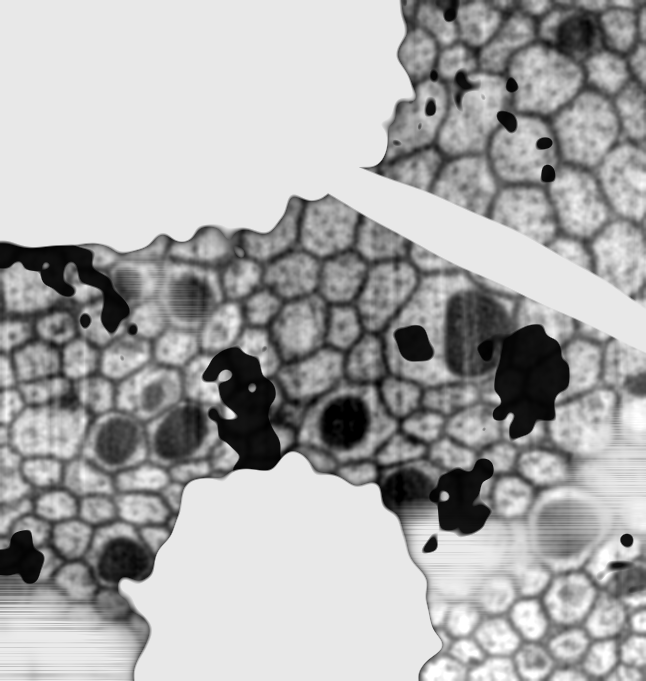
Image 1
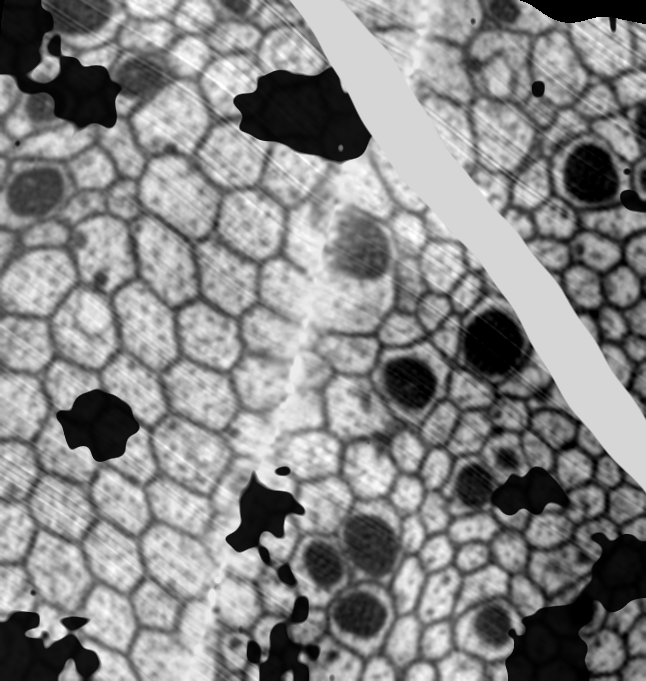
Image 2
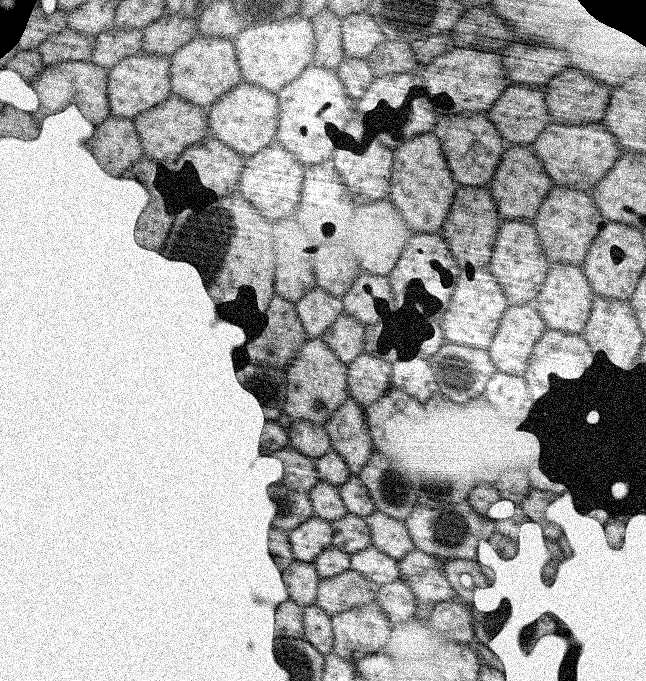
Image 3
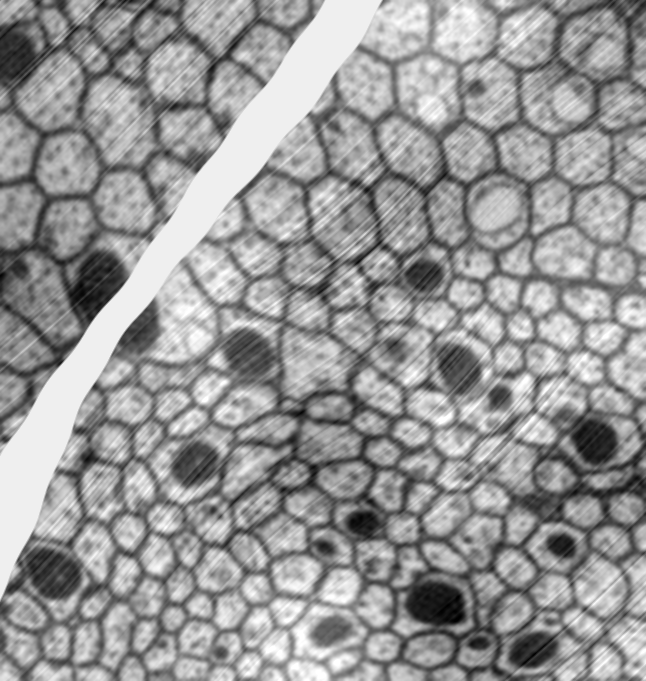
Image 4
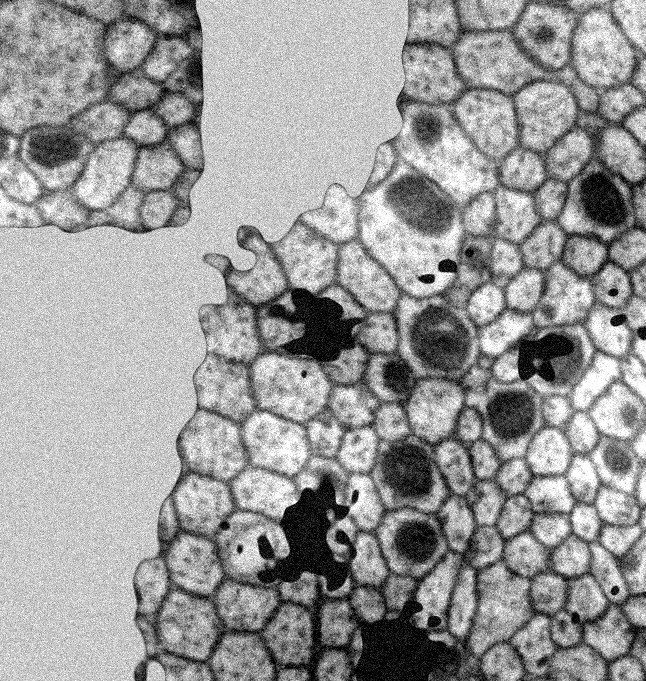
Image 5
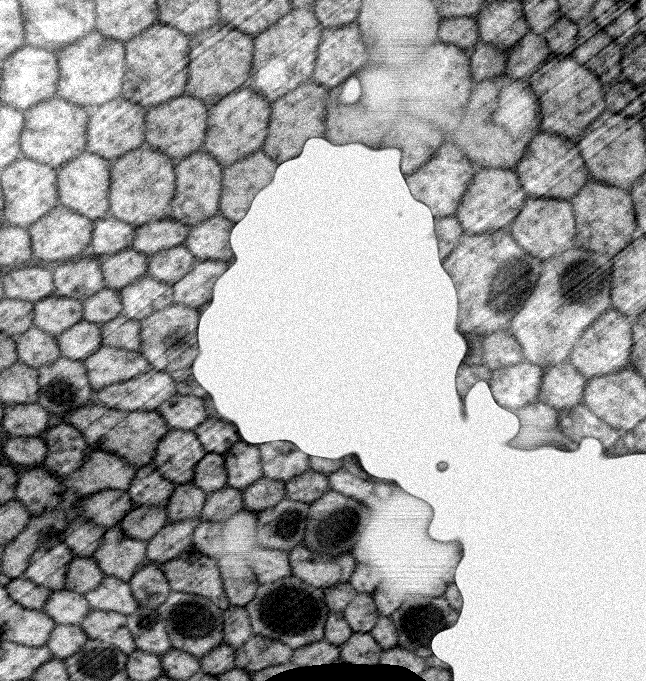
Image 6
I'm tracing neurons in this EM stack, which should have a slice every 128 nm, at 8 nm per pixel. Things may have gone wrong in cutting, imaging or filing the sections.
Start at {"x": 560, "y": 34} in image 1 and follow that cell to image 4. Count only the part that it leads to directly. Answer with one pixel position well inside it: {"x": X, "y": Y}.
{"x": 13, "y": 53}

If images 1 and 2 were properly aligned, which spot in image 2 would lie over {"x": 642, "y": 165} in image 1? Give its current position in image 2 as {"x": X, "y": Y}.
{"x": 274, "y": 40}

